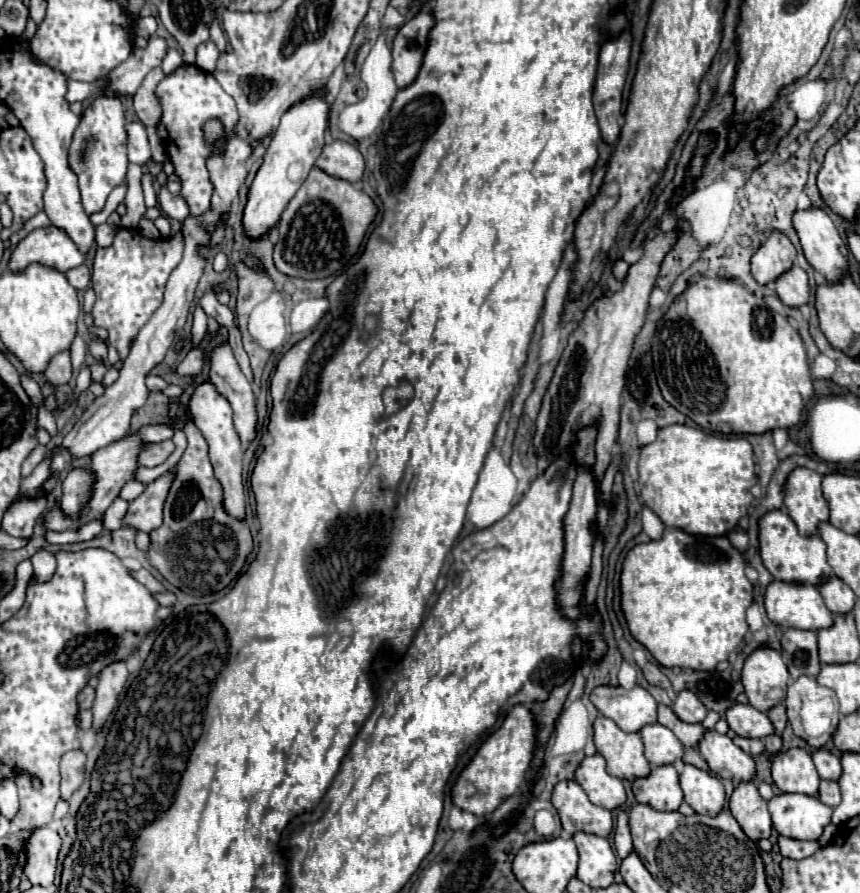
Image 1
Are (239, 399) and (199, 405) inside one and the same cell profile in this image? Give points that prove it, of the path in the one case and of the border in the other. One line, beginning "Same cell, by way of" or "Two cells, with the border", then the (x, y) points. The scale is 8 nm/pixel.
Two cells, with the border (210, 381), (213, 387), (230, 403), (233, 410), (233, 423), (238, 431), (242, 448), (245, 451)

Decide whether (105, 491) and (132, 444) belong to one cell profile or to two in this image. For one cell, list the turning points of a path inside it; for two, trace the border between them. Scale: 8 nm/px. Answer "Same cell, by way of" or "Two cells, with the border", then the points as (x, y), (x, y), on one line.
Same cell, by way of (111, 465)

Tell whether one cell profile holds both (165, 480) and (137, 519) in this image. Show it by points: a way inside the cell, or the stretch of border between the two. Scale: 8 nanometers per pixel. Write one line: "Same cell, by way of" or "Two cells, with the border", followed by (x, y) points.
Same cell, by way of (142, 503)

